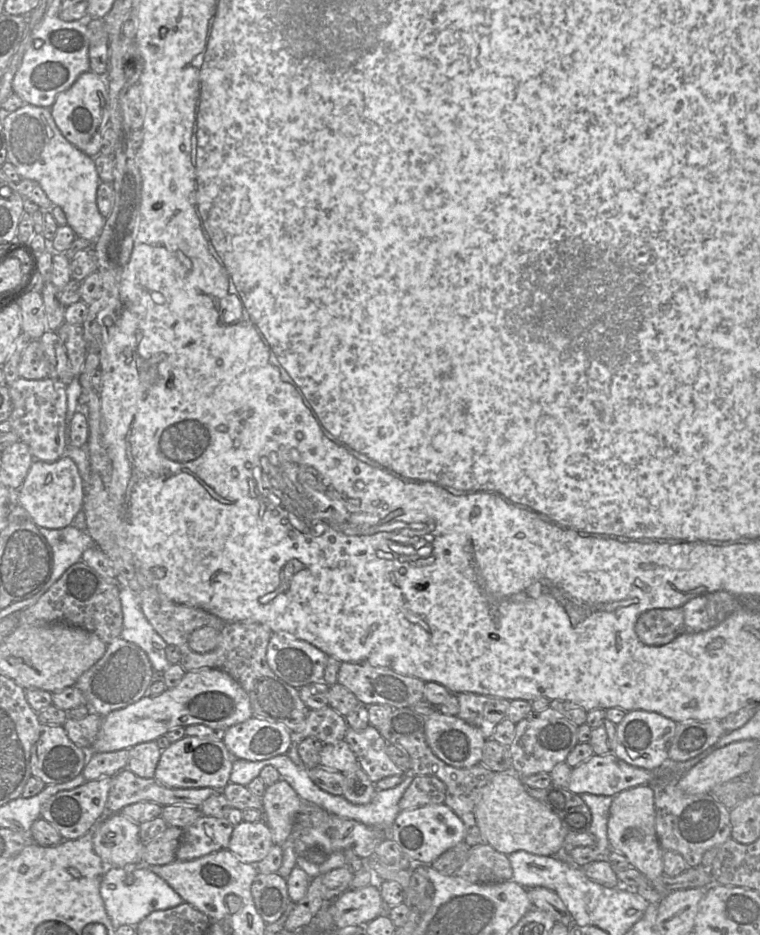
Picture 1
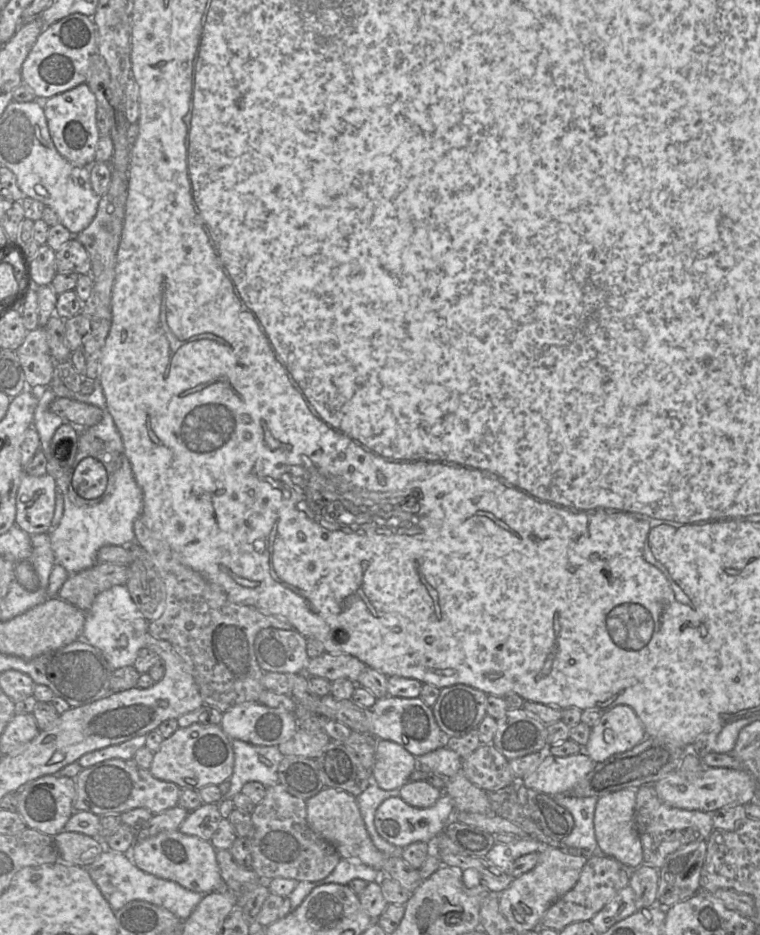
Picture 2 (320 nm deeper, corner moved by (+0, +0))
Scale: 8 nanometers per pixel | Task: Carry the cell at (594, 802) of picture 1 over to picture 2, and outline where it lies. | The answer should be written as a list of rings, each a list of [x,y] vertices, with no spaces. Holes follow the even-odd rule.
[[[567,794],[551,796],[574,818],[574,827],[571,833],[561,841],[568,847],[583,850],[583,856],[588,858],[595,853],[600,853],[594,830],[595,807],[599,798],[573,797]]]

